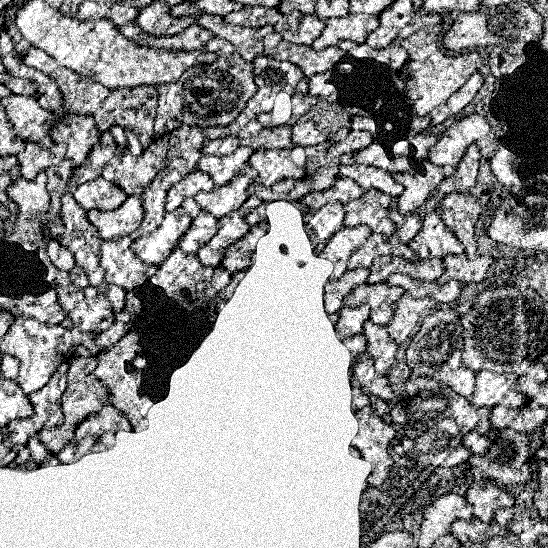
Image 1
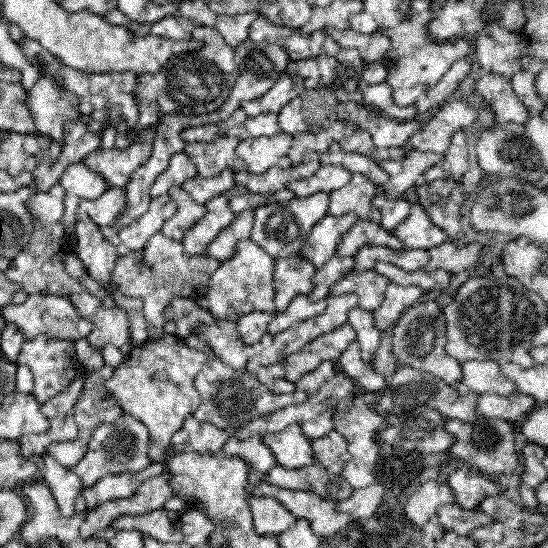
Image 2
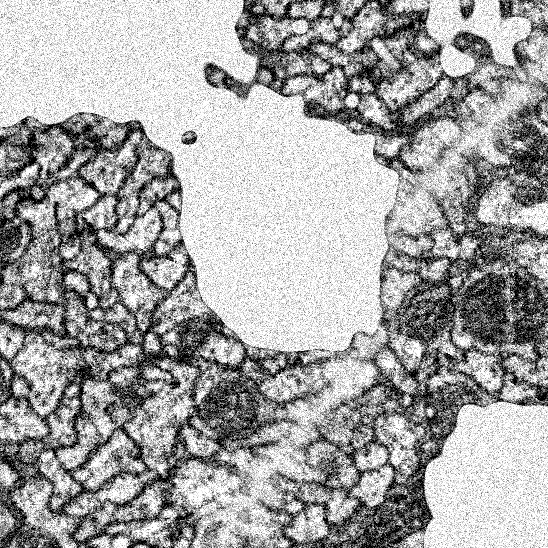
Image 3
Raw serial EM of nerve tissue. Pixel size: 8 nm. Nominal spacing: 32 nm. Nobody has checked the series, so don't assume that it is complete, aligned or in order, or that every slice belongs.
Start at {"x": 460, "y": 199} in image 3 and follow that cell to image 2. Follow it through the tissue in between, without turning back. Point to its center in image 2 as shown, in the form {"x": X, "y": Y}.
{"x": 442, "y": 198}

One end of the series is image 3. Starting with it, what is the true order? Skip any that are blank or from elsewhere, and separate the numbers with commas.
3, 1, 2

